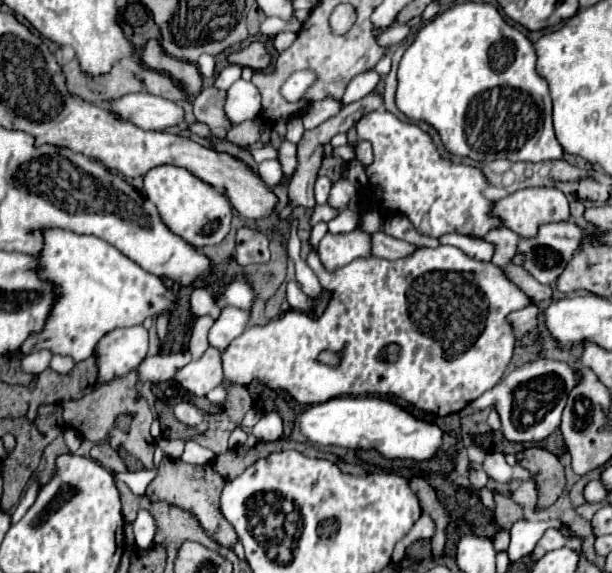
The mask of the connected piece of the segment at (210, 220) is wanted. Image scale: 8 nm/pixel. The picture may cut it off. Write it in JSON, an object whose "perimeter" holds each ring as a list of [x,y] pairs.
{"perimeter":[[[182,167],[150,169],[144,177],[144,195],[158,207],[158,213],[162,221],[170,227],[170,231],[184,237],[194,247],[216,245],[230,231],[230,219],[232,219],[230,201],[218,189],[200,181]]]}

